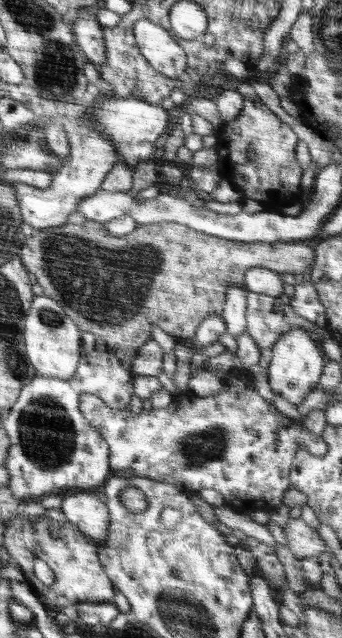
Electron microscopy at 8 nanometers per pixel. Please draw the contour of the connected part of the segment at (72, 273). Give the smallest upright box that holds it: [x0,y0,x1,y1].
[20,220,315,360]

